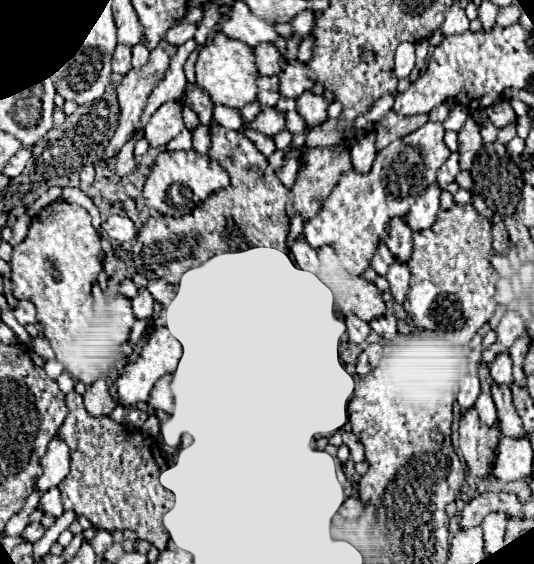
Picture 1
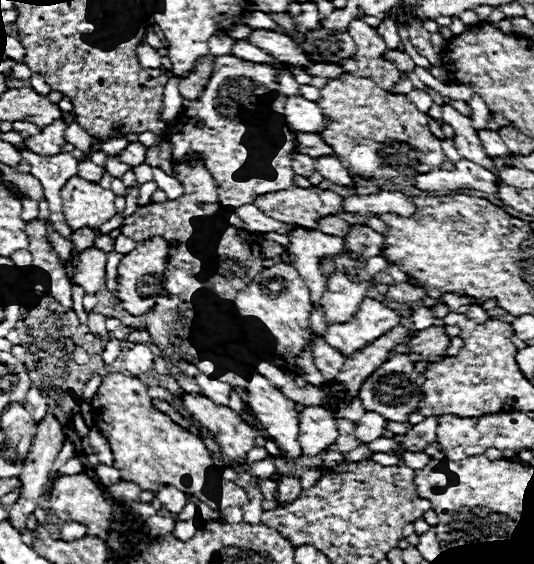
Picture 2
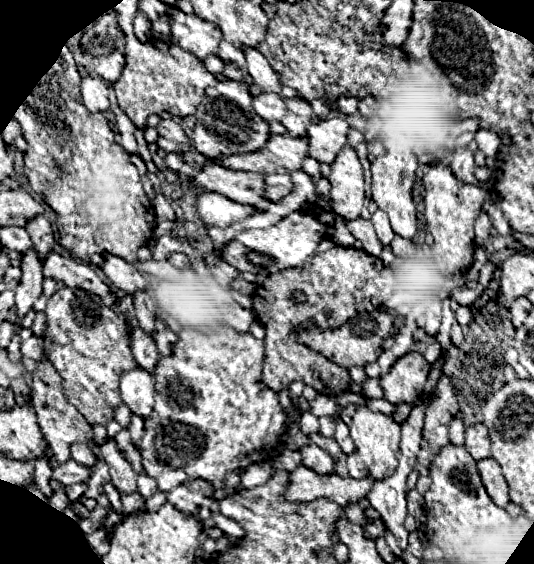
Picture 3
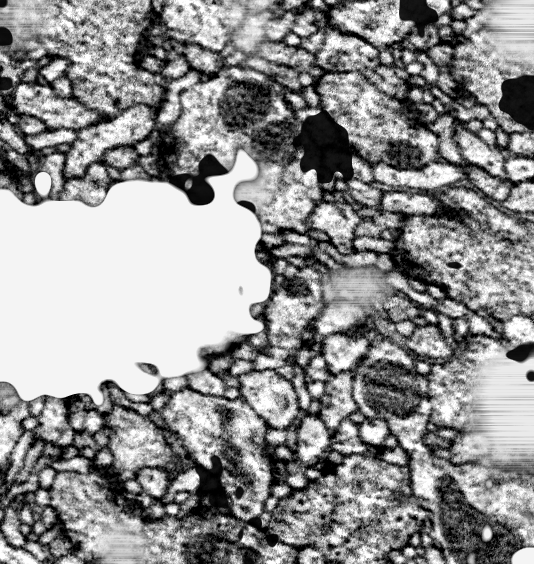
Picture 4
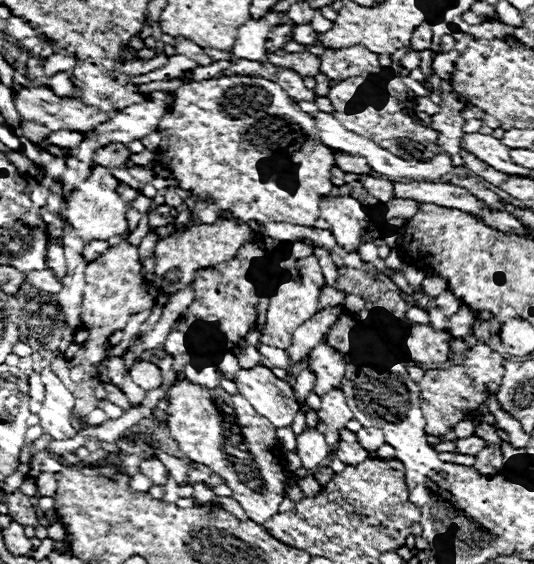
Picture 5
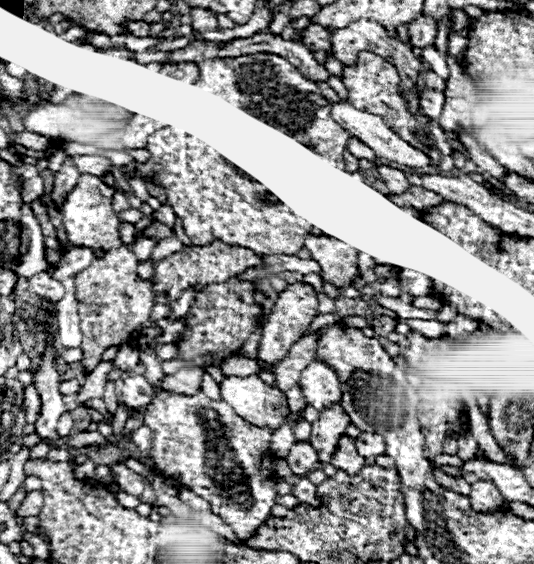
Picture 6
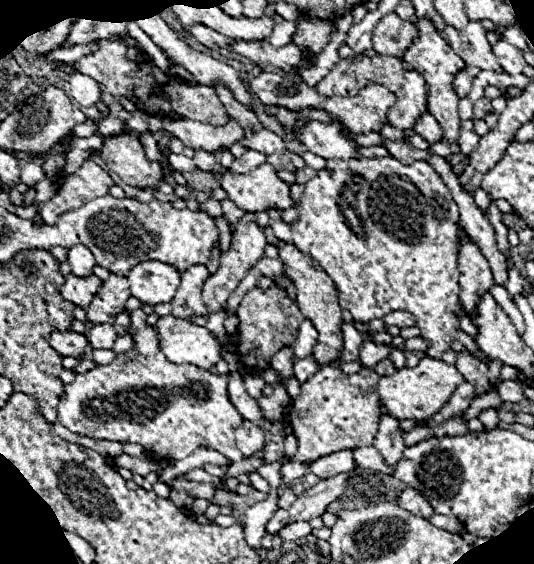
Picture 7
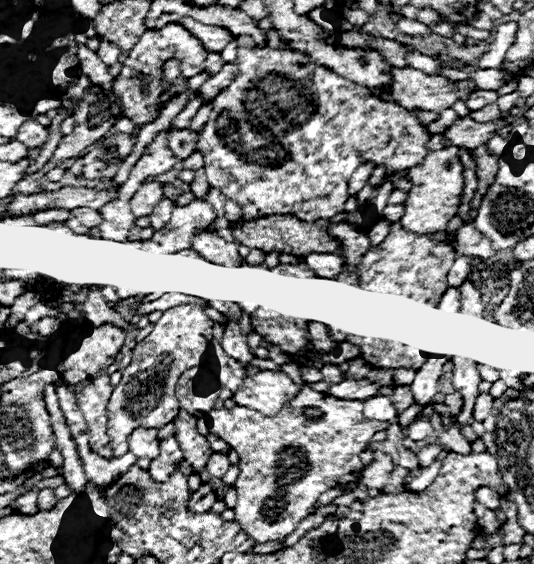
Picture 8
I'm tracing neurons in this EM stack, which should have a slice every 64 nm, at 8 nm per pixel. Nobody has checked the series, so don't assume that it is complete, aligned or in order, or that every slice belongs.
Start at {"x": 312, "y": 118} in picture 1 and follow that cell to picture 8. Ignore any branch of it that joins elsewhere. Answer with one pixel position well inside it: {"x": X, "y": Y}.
{"x": 464, "y": 134}

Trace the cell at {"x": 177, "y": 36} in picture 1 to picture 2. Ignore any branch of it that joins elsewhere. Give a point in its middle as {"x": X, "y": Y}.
{"x": 30, "y": 211}

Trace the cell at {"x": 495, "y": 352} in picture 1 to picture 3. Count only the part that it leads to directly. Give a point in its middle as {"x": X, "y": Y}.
{"x": 28, "y": 292}

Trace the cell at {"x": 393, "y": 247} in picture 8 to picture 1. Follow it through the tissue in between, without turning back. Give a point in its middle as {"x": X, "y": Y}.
{"x": 166, "y": 124}

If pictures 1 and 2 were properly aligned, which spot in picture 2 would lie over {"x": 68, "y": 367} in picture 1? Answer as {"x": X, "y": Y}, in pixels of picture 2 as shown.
{"x": 241, "y": 502}

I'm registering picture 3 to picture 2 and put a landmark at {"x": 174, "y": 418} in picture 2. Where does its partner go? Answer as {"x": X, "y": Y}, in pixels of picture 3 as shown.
{"x": 420, "y": 217}

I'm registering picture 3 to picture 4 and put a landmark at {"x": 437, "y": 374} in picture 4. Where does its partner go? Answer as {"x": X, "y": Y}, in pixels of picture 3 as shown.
{"x": 180, "y": 108}

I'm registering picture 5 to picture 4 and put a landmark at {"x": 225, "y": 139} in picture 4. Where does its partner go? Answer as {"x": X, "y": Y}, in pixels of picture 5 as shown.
{"x": 225, "y": 133}

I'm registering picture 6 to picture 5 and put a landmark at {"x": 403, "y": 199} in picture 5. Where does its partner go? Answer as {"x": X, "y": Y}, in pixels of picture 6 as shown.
{"x": 411, "y": 189}

